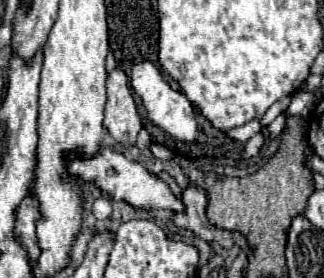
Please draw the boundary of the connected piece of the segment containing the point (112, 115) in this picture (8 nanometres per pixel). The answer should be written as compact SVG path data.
M118 68L108 74L108 102L104 126L110 136L124 146L136 144L136 136L142 130L142 122L130 94L128 76Z

